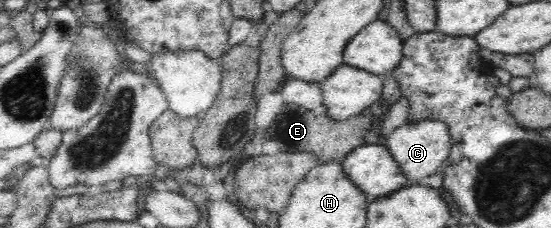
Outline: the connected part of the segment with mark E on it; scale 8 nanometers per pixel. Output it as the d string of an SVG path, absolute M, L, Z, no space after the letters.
M284 104L273 120L269 132L271 140L277 142L279 150L286 153L312 152L319 165L341 161L356 146L372 145L379 142L382 123L376 116L362 113L346 121L335 121L325 111L310 111L295 104Z

